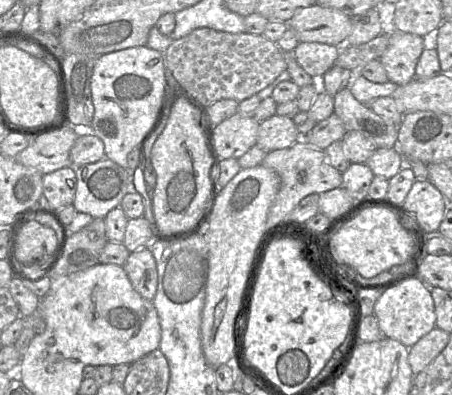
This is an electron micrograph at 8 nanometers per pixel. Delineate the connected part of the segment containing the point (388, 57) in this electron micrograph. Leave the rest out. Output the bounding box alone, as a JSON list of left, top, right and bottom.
[380,28,424,86]

